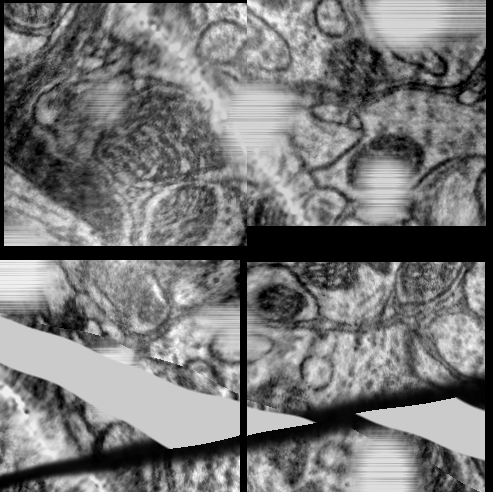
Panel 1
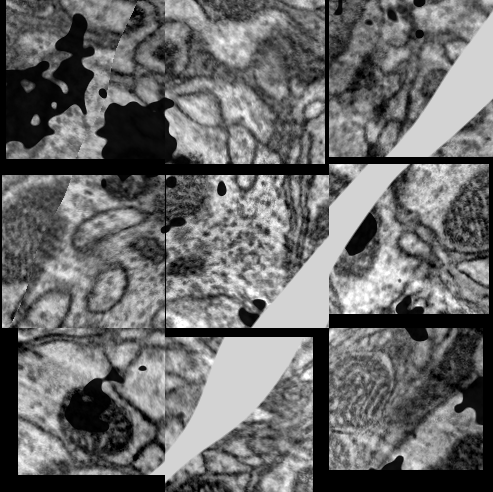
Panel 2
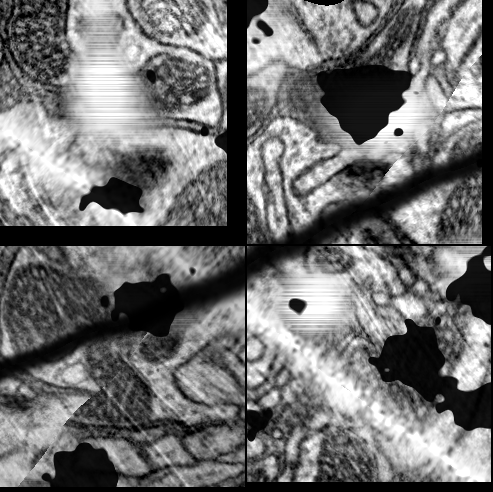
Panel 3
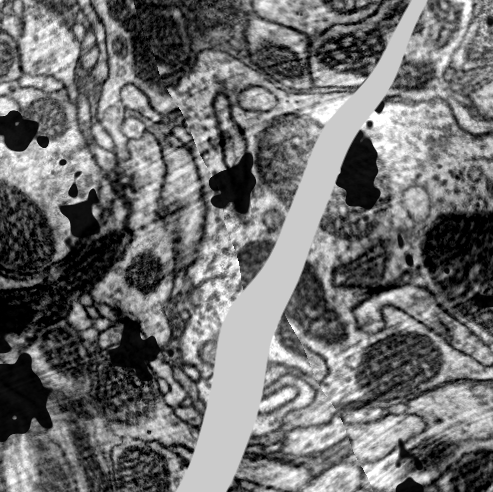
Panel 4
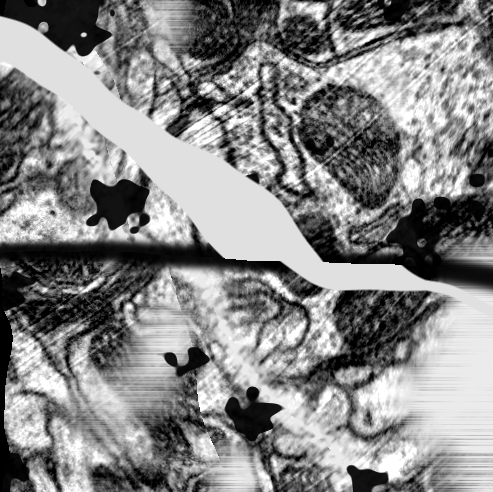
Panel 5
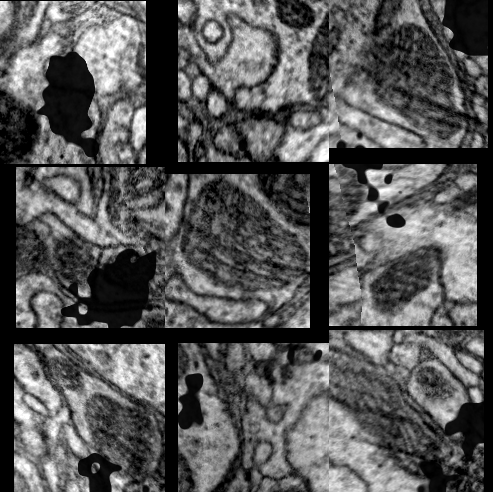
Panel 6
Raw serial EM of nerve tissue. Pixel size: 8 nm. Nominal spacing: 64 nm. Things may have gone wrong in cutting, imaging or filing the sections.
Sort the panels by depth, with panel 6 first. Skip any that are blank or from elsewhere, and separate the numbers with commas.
6, 3, 5, 4, 1, 2

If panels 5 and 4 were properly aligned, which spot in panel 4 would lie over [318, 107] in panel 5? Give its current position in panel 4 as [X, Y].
[277, 129]

